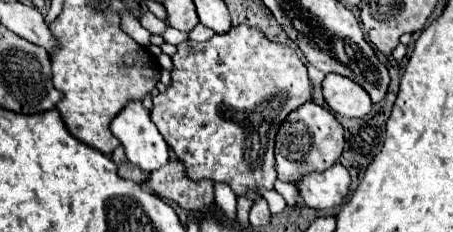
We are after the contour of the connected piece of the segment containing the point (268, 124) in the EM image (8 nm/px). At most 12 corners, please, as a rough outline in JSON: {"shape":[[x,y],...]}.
{"shape":[[249,25],[177,45],[153,123],[193,181],[255,203],[311,101]]}

